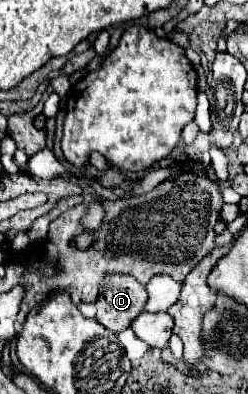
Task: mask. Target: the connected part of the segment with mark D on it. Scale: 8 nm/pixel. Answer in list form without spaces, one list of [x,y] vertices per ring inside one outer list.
[[[110,273],[102,279],[100,297],[96,301],[98,307],[98,323],[106,329],[120,333],[130,327],[130,323],[144,311],[148,301],[146,287],[134,281],[130,275]]]

